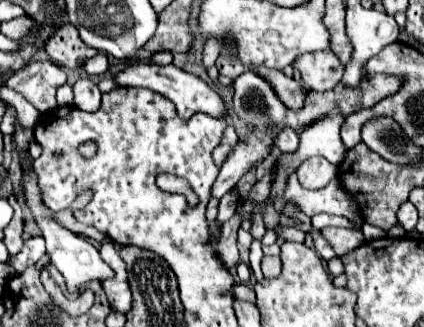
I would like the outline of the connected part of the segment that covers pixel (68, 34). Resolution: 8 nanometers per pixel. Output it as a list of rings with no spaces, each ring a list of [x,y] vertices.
[[[72,23],[60,25],[48,37],[48,41],[44,41],[44,49],[56,65],[64,65],[68,69],[82,67],[90,57],[98,55],[96,49],[92,49],[80,41],[76,27]]]

